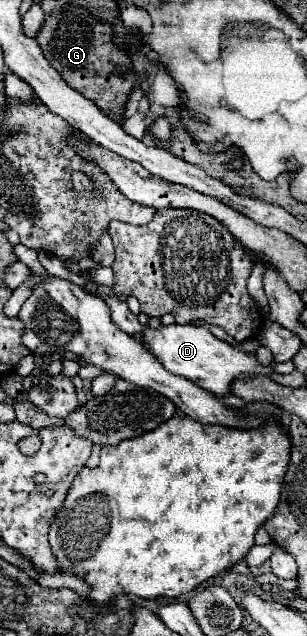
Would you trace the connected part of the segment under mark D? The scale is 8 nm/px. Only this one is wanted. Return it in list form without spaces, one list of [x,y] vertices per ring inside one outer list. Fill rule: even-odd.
[[[171,324],[171,326],[161,326],[157,330],[147,328],[143,332],[143,340],[149,346],[149,352],[153,352],[169,372],[195,382],[197,386],[209,392],[215,392],[217,396],[231,394],[231,384],[243,374],[269,376],[273,372],[271,364],[261,364],[255,354],[241,352],[239,348],[215,338],[203,326]]]

